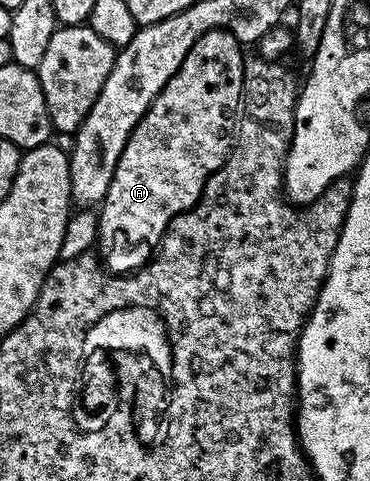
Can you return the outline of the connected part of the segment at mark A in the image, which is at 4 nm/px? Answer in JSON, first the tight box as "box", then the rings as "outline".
{"box":[97,30,244,273],"outline":[[[207,30],[193,44],[181,68],[165,84],[154,103],[130,134],[117,164],[113,183],[103,199],[97,217],[97,252],[110,273],[132,273],[147,264],[162,243],[168,224],[199,202],[206,180],[223,166],[234,147],[237,115],[243,100],[242,89],[211,90],[211,78],[242,79],[244,47],[227,30]]]}

